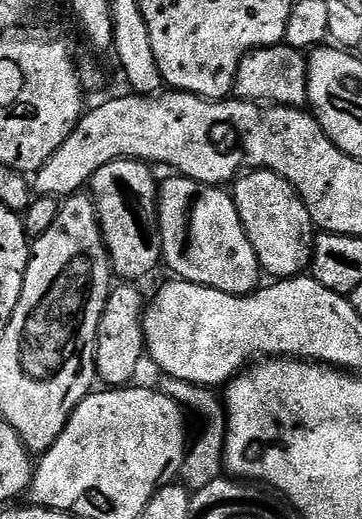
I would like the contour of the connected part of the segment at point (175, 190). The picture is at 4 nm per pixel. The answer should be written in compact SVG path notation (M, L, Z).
M180 174L170 177L170 180L160 181L157 193L157 231L161 234L164 267L169 267L174 277L211 290L223 290L223 294L247 296L256 292L259 287L257 279L263 276L261 264L257 261L255 246L251 246L251 238L247 238L247 230L239 218L232 195L216 184L200 184Z

